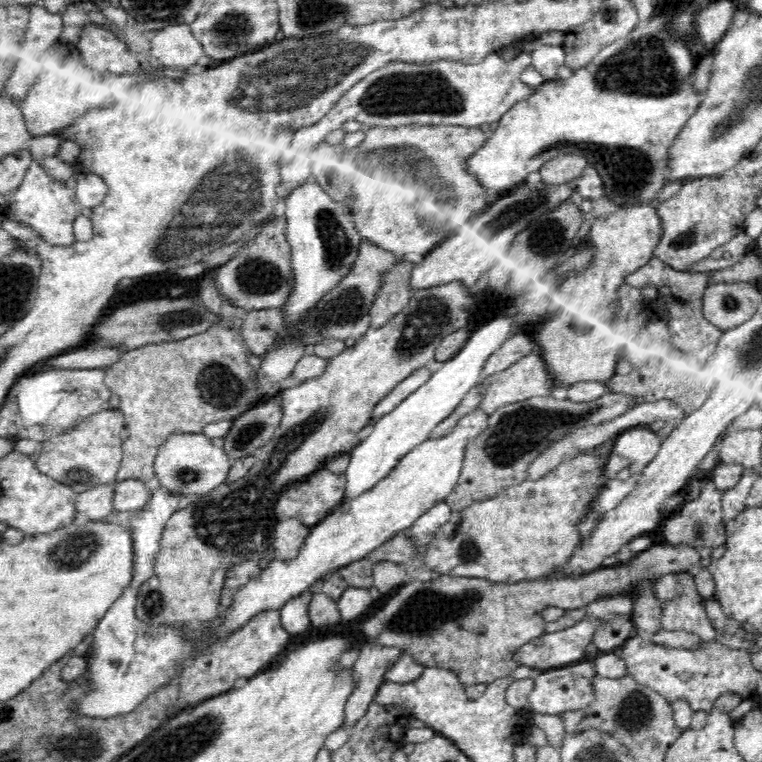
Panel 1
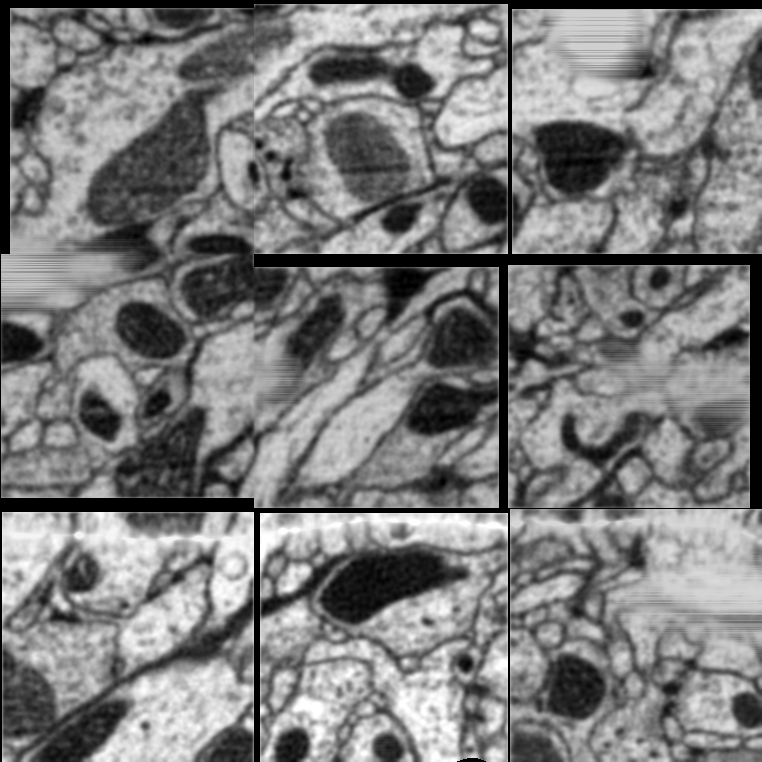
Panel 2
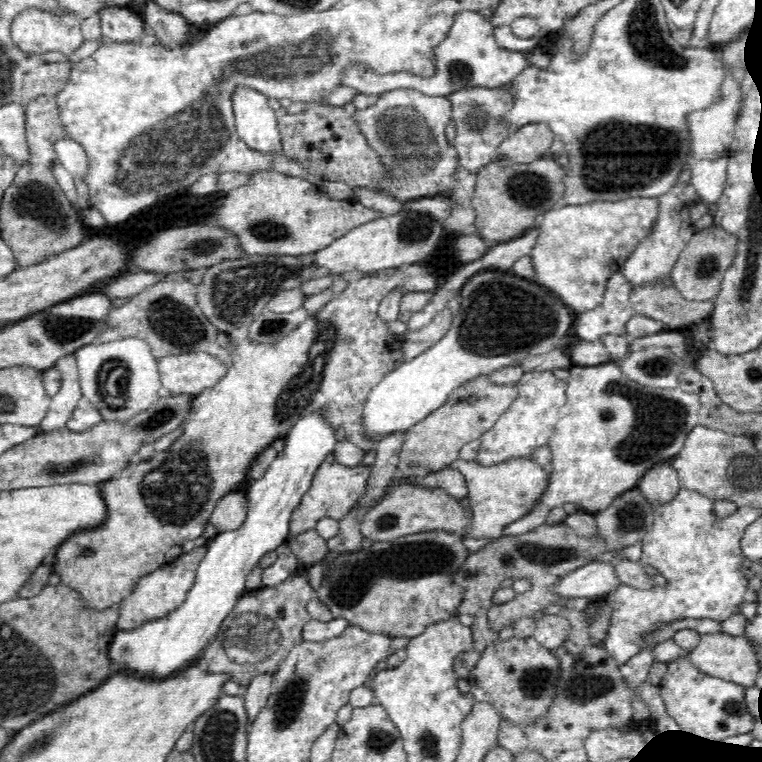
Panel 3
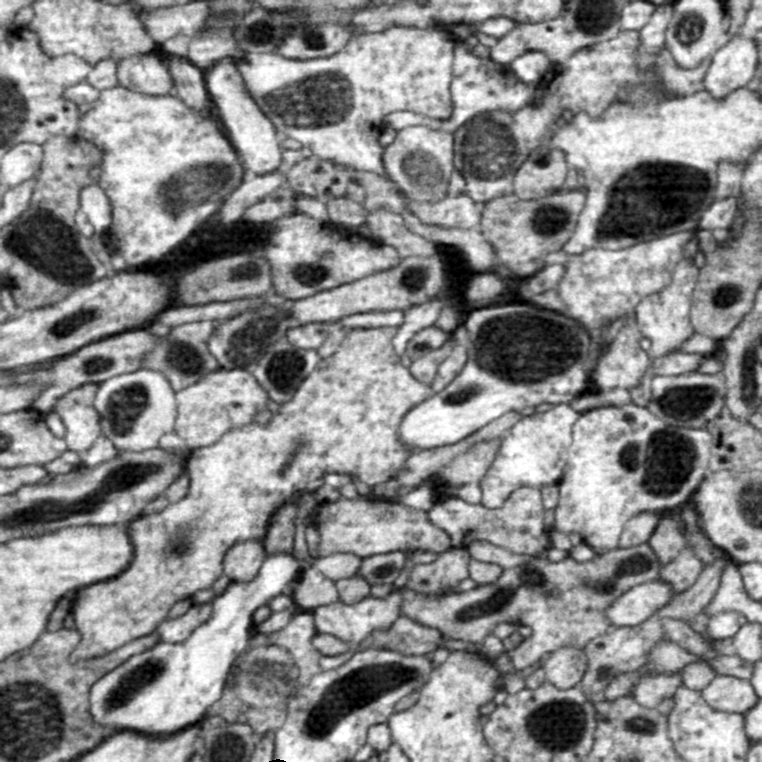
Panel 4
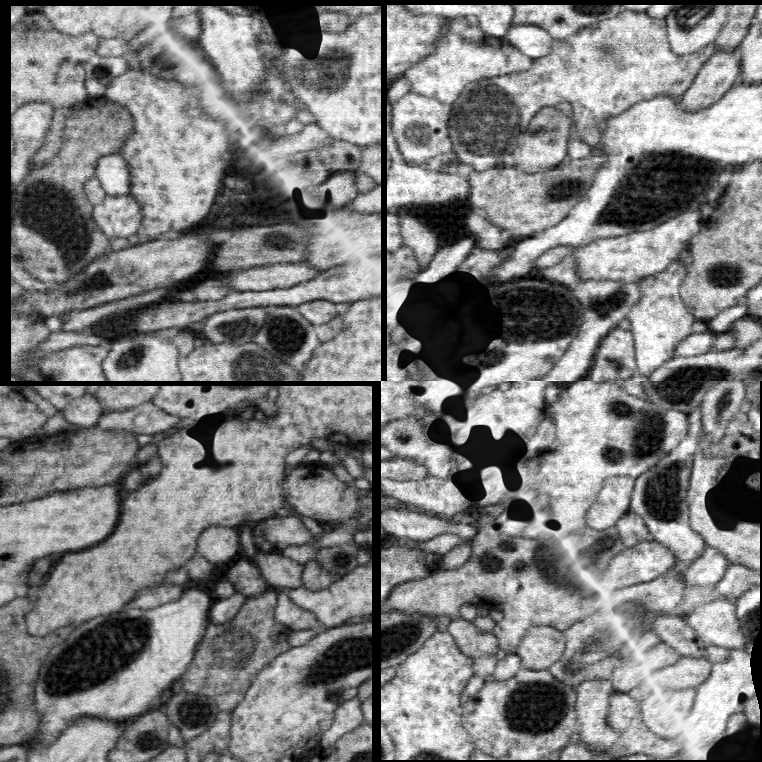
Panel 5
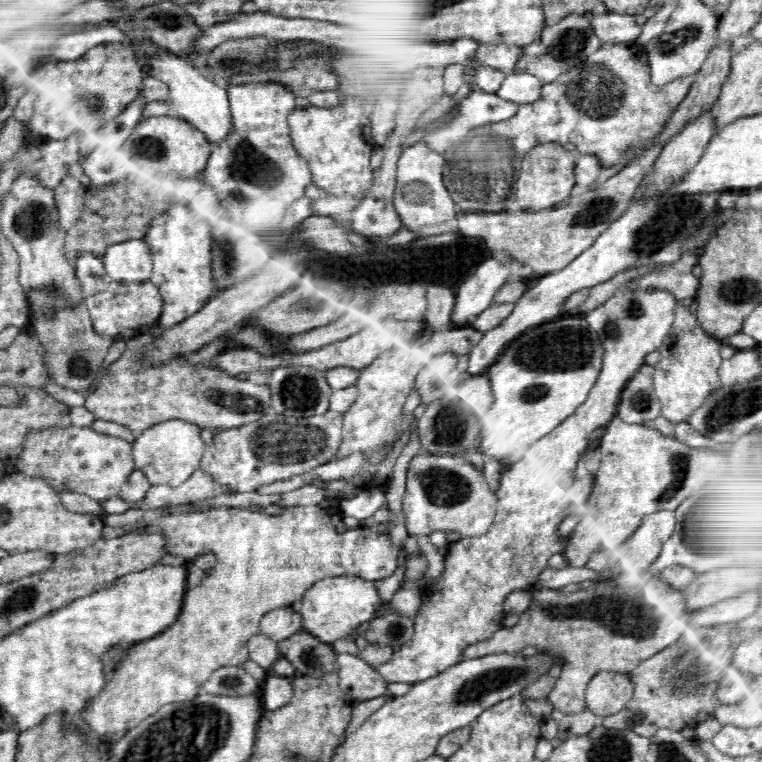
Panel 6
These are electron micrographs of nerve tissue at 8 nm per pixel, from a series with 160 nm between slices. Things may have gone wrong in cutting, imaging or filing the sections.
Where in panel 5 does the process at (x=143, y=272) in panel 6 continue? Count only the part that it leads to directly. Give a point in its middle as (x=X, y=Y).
(x=116, y=179)

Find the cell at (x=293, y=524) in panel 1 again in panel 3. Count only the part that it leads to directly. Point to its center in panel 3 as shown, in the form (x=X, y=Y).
(x=230, y=514)

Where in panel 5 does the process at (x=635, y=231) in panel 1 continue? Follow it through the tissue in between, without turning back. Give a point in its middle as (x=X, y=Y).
(x=623, y=259)

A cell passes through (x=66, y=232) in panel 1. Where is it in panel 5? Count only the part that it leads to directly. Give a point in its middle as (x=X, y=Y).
(x=31, y=123)

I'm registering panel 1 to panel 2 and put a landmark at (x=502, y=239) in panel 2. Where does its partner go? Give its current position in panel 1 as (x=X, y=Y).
(x=565, y=266)

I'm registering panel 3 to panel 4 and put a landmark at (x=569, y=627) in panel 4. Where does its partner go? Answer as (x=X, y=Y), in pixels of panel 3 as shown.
(x=556, y=591)

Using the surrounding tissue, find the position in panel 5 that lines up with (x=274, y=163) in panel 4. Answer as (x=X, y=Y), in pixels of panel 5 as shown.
(x=276, y=128)

